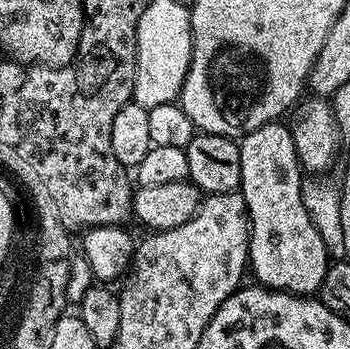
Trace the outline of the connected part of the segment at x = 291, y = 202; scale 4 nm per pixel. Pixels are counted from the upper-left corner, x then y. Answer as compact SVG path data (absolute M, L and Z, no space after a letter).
M281 120L269 121L264 123L264 127L256 127L256 131L242 134L238 141L238 150L240 151L240 192L244 203L246 204L246 214L250 216L250 251L248 254L248 269L252 274L254 272L253 280L257 284L267 289L279 289L282 293L297 293L299 295L314 295L321 290L324 283L324 275L326 270L332 264L332 258L327 253L324 245L324 240L320 237L320 232L316 229L312 219L309 217L308 209L304 207L304 199L302 198L302 187L304 184L304 170L302 165L298 162L296 155L296 143L294 136L290 133L290 125Z

